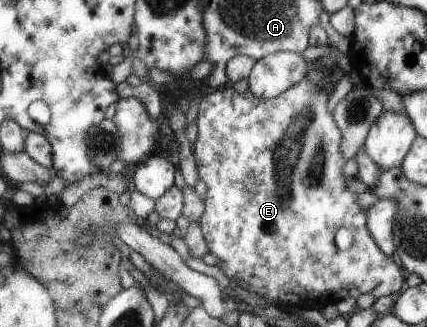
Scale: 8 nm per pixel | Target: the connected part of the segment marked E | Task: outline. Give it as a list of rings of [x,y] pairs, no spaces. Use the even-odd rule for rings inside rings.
[[[304,77],[301,79],[300,82],[295,83],[293,86],[290,86],[288,90],[283,91],[280,95],[277,95],[276,98],[270,98],[267,100],[258,99],[257,97],[254,97],[248,90],[243,91],[242,93],[235,92],[233,88],[230,86],[230,83],[224,85],[224,87],[220,87],[220,89],[216,89],[215,91],[211,91],[210,94],[204,95],[205,97],[202,97],[197,110],[197,118],[195,120],[197,125],[197,138],[194,141],[194,143],[191,143],[191,151],[193,155],[193,159],[195,161],[195,167],[197,171],[197,179],[200,179],[200,181],[203,181],[205,183],[205,197],[204,197],[204,209],[202,212],[202,215],[199,217],[199,220],[197,221],[199,226],[201,227],[201,233],[203,235],[204,243],[206,247],[209,249],[209,253],[212,253],[212,255],[216,256],[216,259],[220,261],[220,265],[218,265],[218,269],[224,273],[224,269],[226,269],[226,277],[228,279],[233,279],[234,283],[238,284],[238,287],[246,289],[246,291],[249,291],[250,293],[257,293],[258,295],[261,295],[264,297],[266,303],[266,308],[269,305],[274,305],[275,307],[283,308],[284,306],[292,306],[295,308],[299,307],[308,307],[308,308],[318,308],[322,309],[325,305],[328,304],[334,304],[339,299],[342,299],[344,297],[358,297],[358,295],[362,295],[362,293],[370,293],[374,299],[378,299],[378,297],[382,297],[382,295],[389,295],[394,298],[394,293],[398,293],[398,289],[400,289],[400,285],[402,285],[402,281],[404,281],[404,271],[388,257],[388,255],[385,254],[377,246],[377,243],[373,240],[373,236],[370,235],[369,231],[366,229],[365,226],[365,211],[364,208],[358,207],[356,203],[354,203],[355,195],[352,195],[346,187],[344,187],[344,183],[342,183],[342,163],[344,163],[344,158],[342,157],[341,151],[340,151],[340,145],[341,145],[341,131],[337,128],[337,124],[334,123],[334,118],[328,111],[326,111],[326,100],[328,99],[328,94],[325,92],[322,92],[319,88],[316,88],[313,84],[309,82],[309,80]],[[341,227],[344,227],[346,231],[350,231],[352,234],[353,240],[352,243],[350,243],[350,247],[346,247],[346,249],[338,249],[336,247],[336,243],[334,243],[334,235],[336,235],[336,231],[340,229]]]

